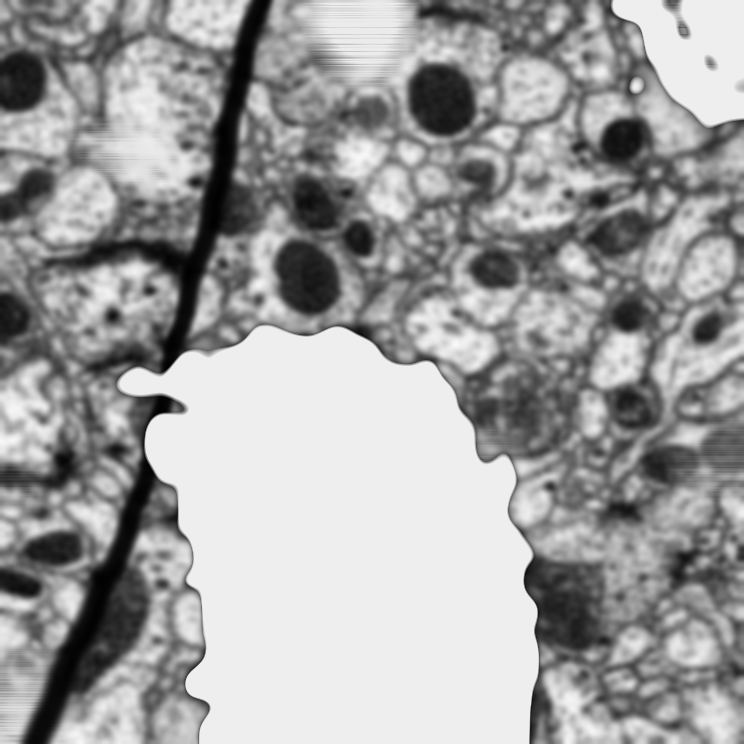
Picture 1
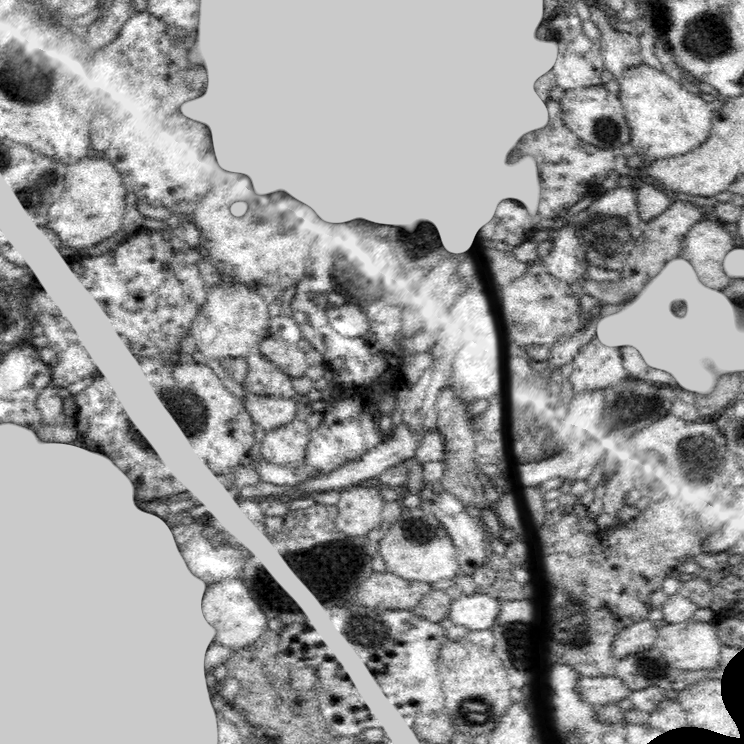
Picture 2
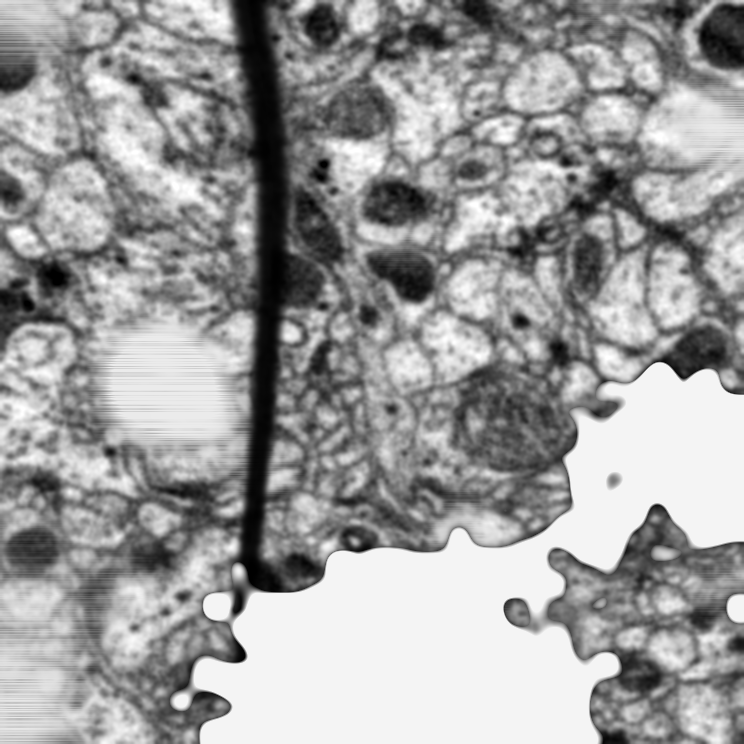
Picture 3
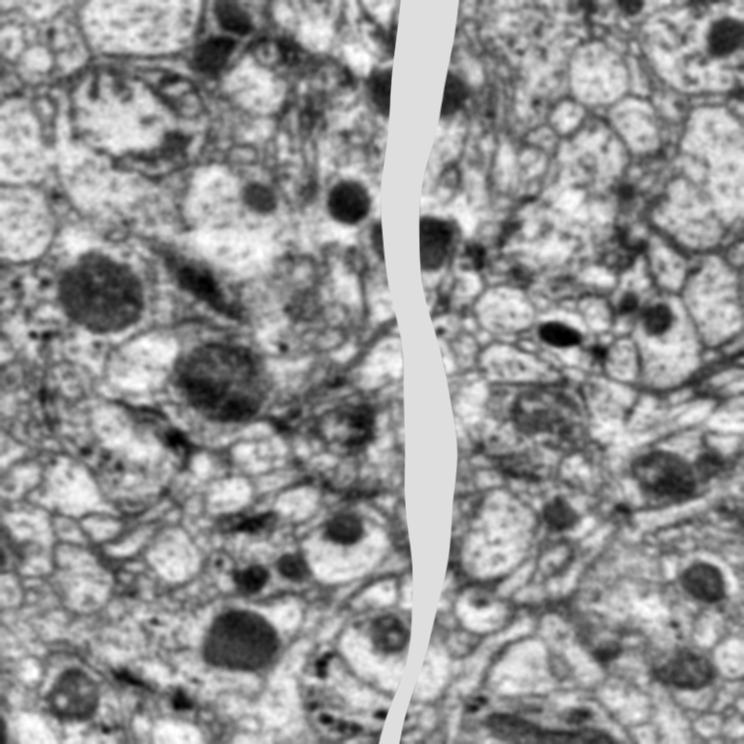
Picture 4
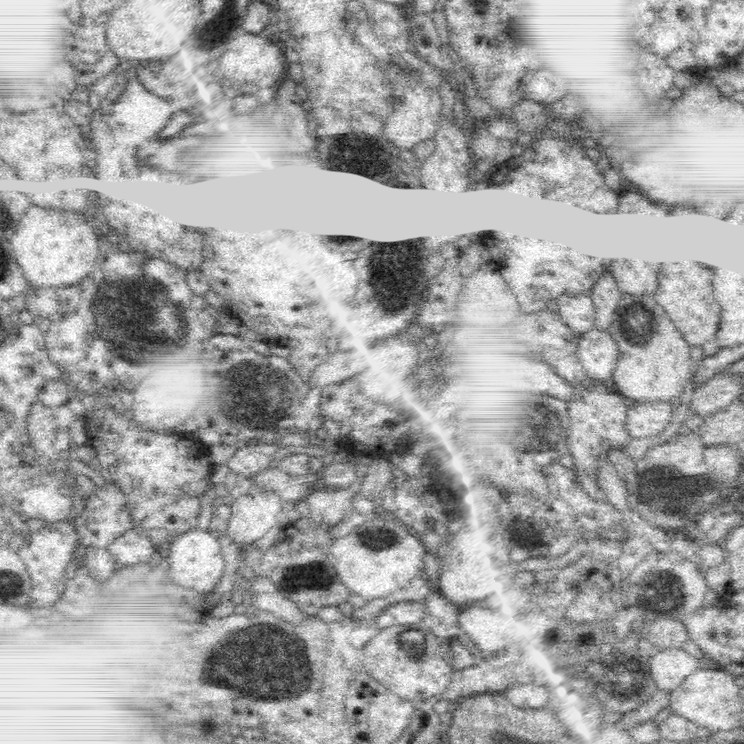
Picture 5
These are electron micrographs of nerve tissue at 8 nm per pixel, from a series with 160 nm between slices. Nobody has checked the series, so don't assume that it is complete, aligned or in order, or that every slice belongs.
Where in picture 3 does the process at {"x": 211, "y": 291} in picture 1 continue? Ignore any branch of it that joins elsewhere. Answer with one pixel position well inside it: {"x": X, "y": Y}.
{"x": 233, "y": 348}

